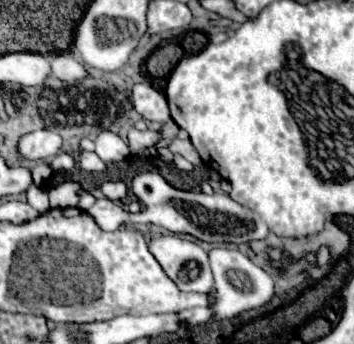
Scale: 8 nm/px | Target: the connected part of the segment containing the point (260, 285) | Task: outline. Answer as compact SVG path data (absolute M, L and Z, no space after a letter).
M228 248L210 250L210 266L212 266L212 274L214 274L214 286L210 292L212 302L210 302L210 306L194 308L190 312L182 312L180 318L188 324L208 322L210 316L218 318L218 320L236 318L242 312L260 308L262 304L270 302L270 298L274 296L274 280L262 268L258 268L248 256L244 256L238 250L228 250Z

